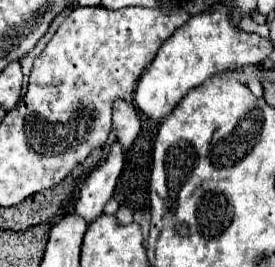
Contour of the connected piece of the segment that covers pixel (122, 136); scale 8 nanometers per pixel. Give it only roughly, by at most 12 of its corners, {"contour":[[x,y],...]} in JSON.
{"contour":[[113,104],[113,136],[127,152],[141,130],[133,104]]}

